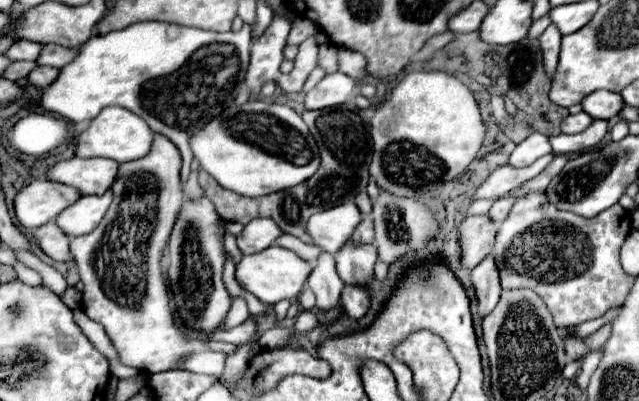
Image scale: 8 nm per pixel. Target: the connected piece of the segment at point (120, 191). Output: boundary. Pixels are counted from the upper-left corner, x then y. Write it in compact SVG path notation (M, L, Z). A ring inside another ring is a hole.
M154 133L152 149L146 157L126 161L118 167L118 177L112 183L112 193L114 201L100 221L100 225L84 235L84 237L74 237L70 243L70 253L76 259L80 279L84 283L82 289L82 309L84 313L100 323L110 337L114 349L118 351L118 359L122 365L134 367L140 371L140 367L146 367L142 373L160 373L168 369L178 367L178 359L186 357L188 359L180 365L180 369L192 371L192 373L204 373L212 377L220 377L224 371L226 363L226 353L220 351L210 351L204 341L198 341L192 335L184 333L184 327L176 325L176 311L172 307L172 295L170 295L170 285L162 269L162 257L164 249L168 247L172 227L178 219L180 207L184 205L184 193L182 193L182 183L180 183L180 165L182 157L176 145L160 135Z

